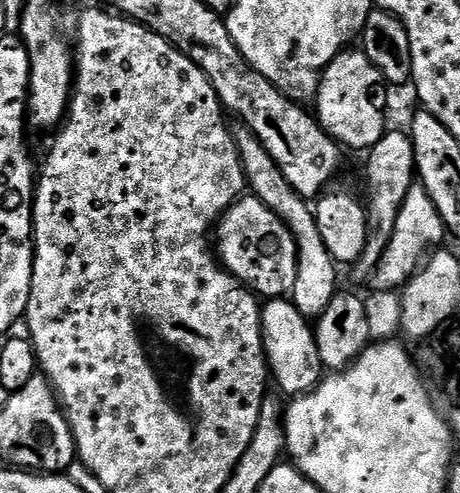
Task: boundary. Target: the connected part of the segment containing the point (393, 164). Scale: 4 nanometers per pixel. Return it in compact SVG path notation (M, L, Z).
M386 130L383 138L375 142L375 146L368 149L365 160L365 184L369 187L369 200L367 199L367 215L369 217L369 237L363 254L352 265L351 272L357 280L368 281L379 266L379 258L383 258L383 250L387 250L387 242L395 234L395 222L399 218L399 210L417 180L417 167L415 166L415 150L408 131L393 132Z

